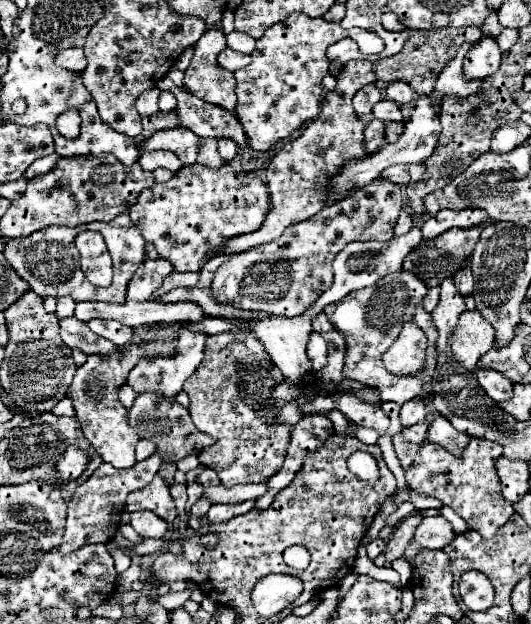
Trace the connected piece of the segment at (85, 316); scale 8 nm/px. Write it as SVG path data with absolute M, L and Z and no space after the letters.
M155 300L145 302L79 302L75 307L75 317L84 322L93 318L119 320L125 326L143 326L143 324L175 323L181 320L199 322L205 318L203 310L193 302L177 302L177 304L163 304Z

